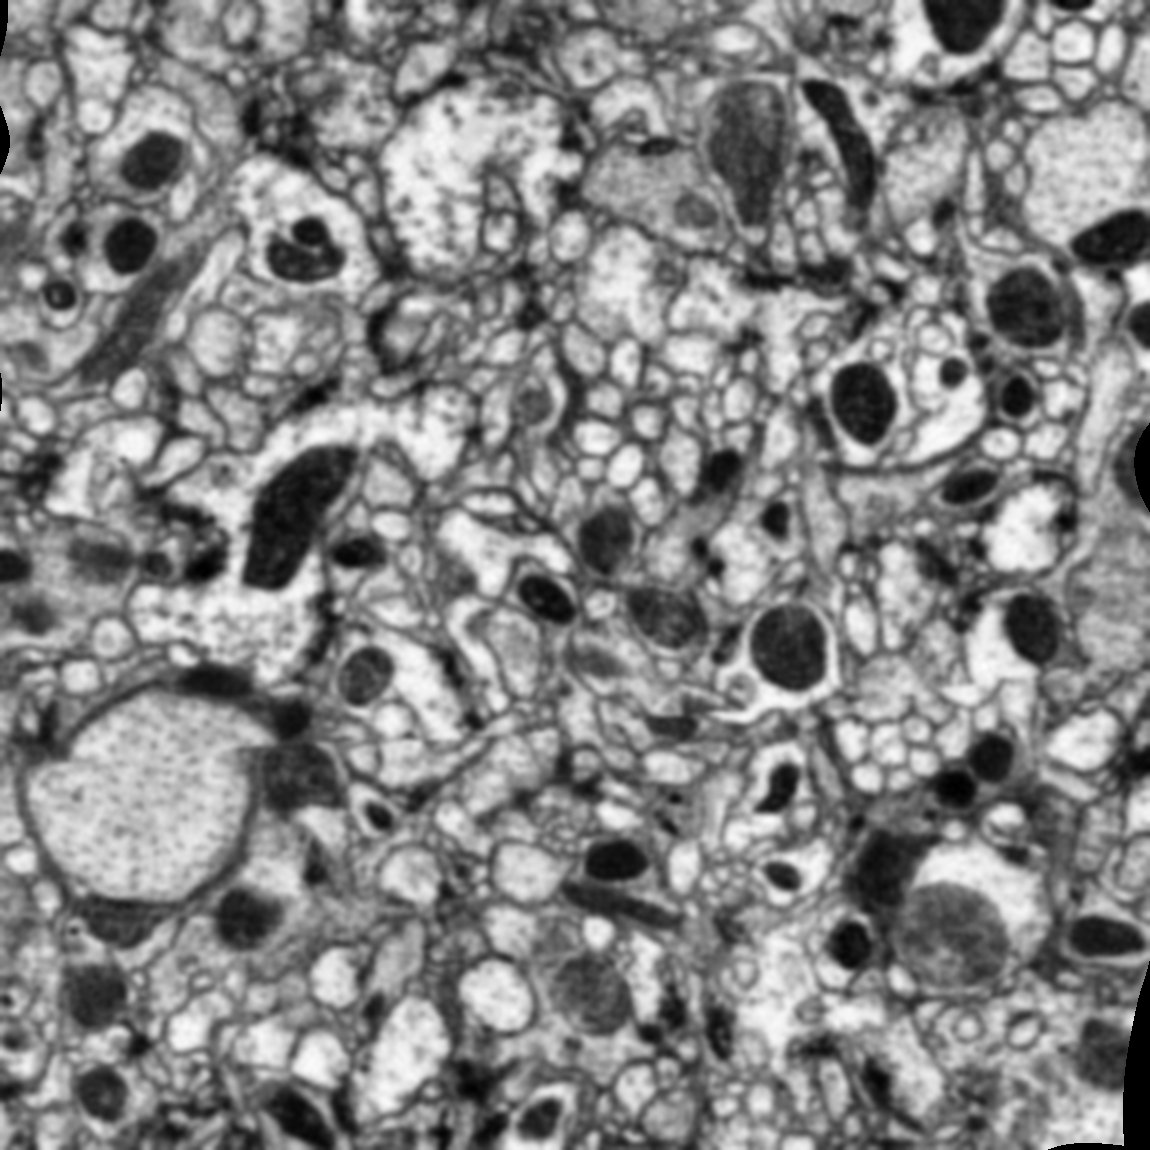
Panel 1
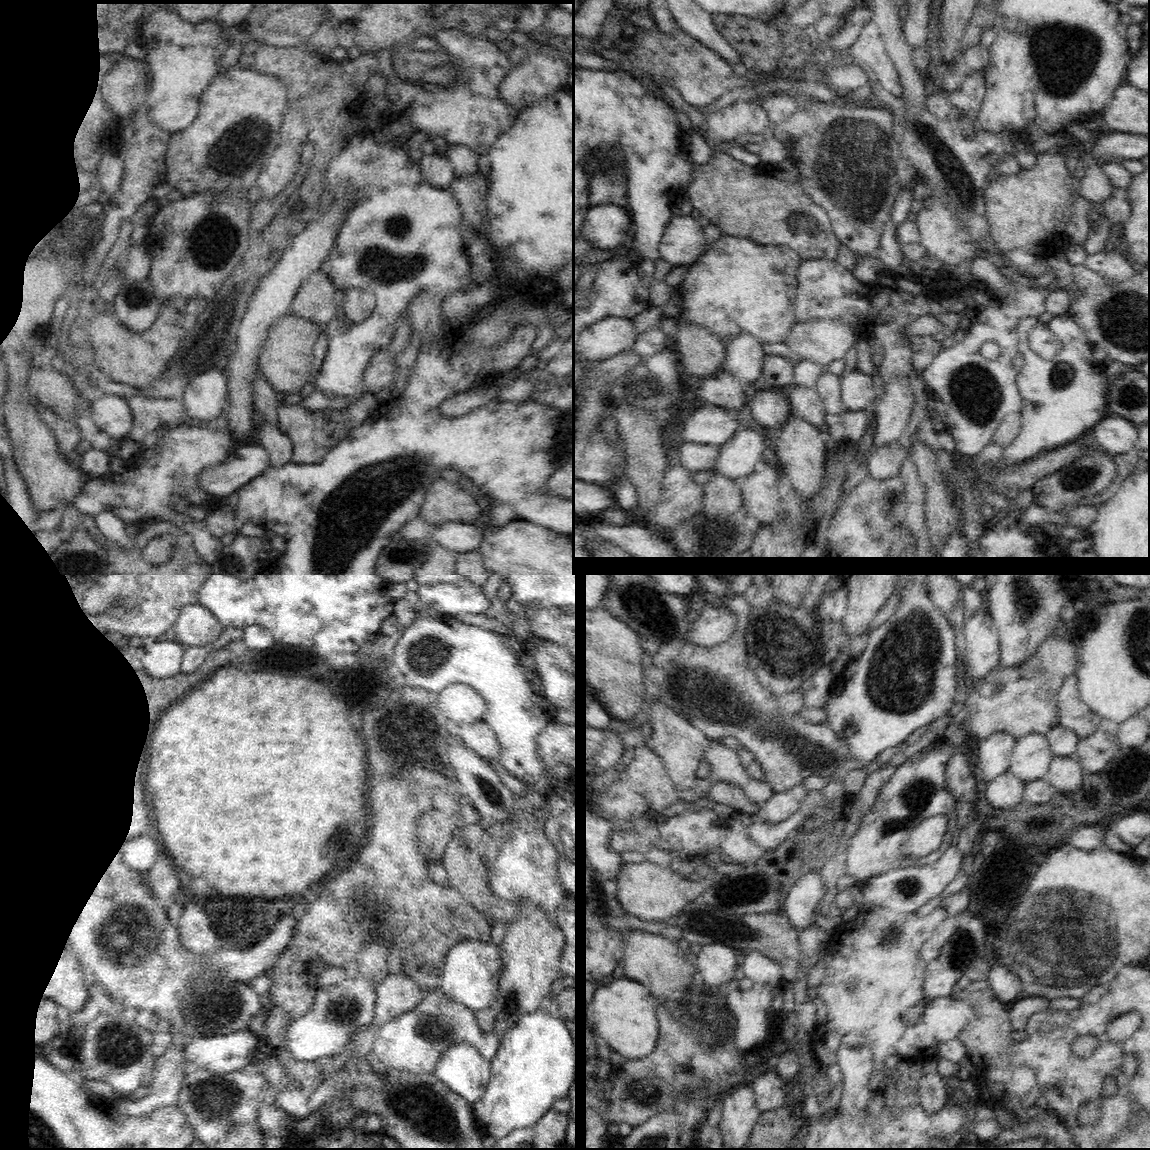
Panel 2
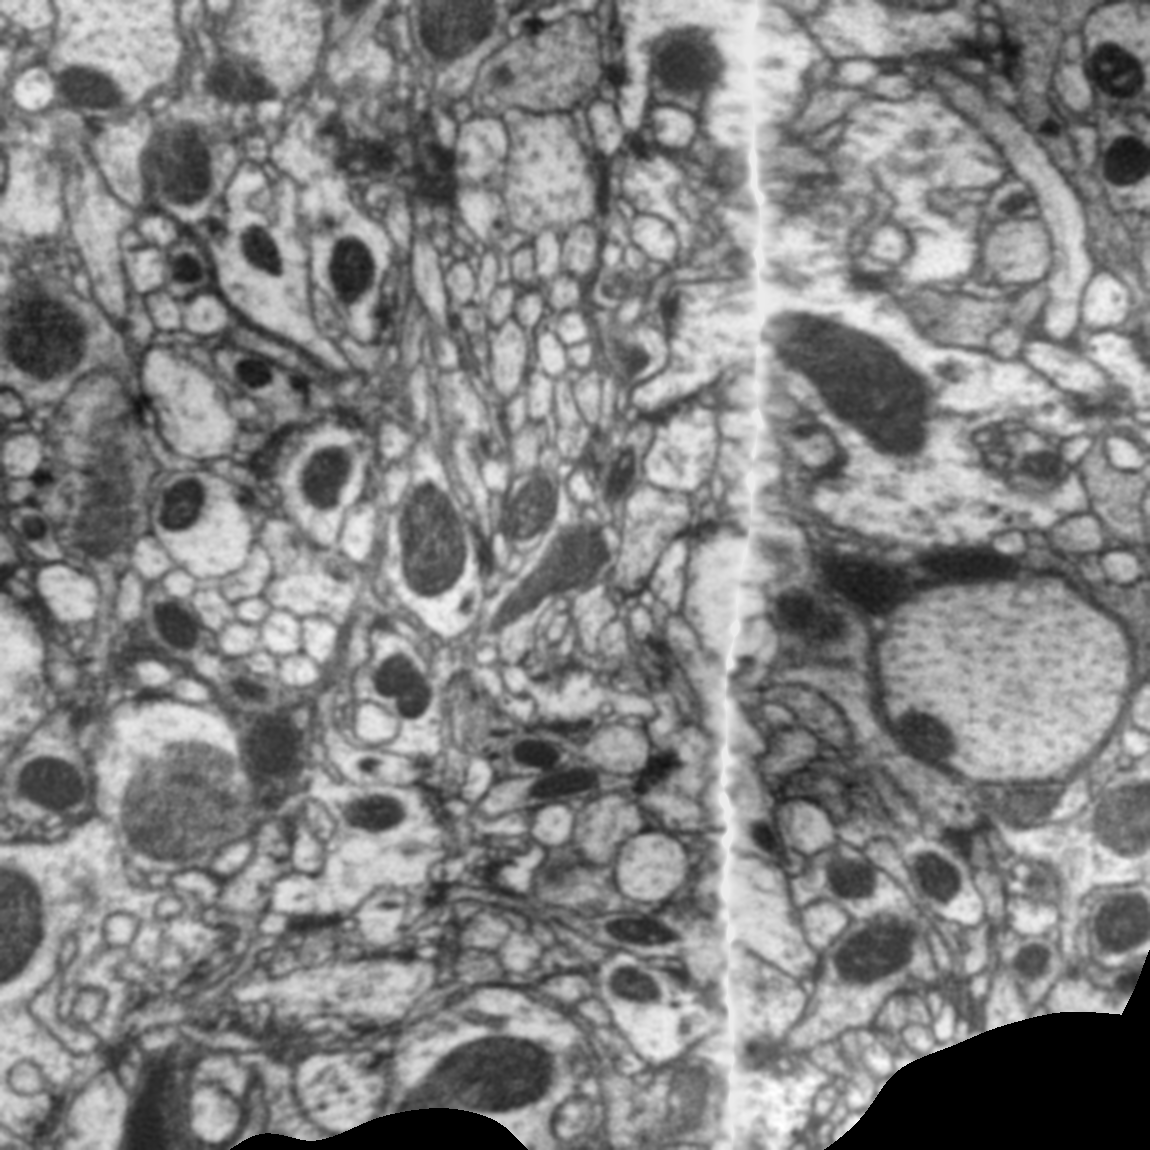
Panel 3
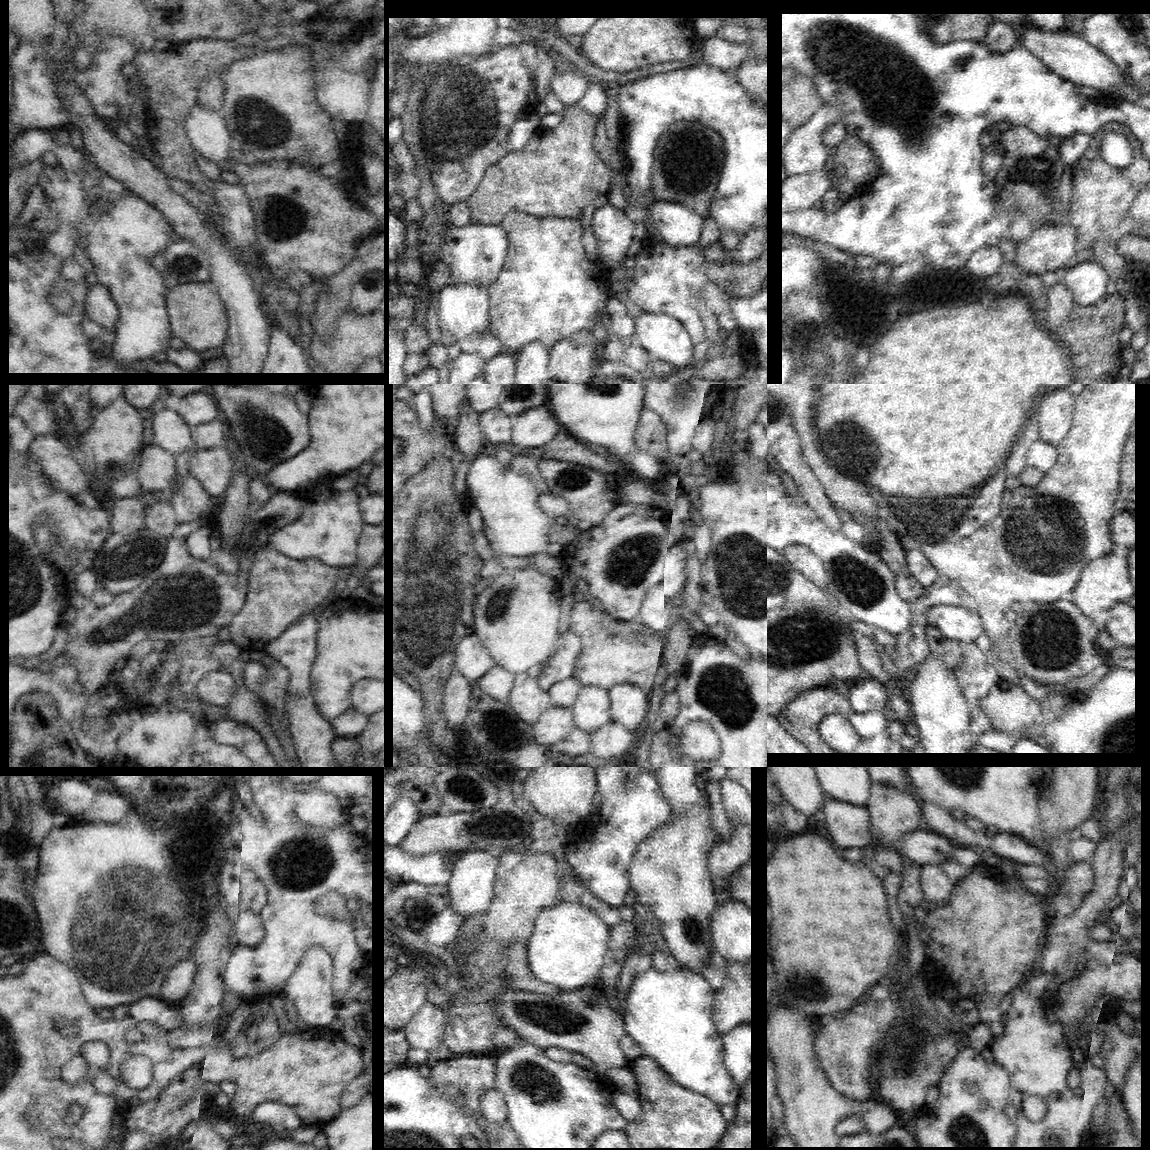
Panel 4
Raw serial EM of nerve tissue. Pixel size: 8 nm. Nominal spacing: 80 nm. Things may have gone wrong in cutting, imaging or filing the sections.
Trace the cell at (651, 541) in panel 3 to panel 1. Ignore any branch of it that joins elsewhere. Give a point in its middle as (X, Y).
(515, 639)

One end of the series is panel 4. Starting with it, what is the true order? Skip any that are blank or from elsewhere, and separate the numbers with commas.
4, 3, 2, 1

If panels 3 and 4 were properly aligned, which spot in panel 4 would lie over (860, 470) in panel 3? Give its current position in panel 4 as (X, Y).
(884, 188)

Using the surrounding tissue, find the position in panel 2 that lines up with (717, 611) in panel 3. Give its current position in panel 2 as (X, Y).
(503, 711)

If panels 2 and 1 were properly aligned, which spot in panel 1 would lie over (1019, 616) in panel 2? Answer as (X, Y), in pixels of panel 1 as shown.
(900, 607)

